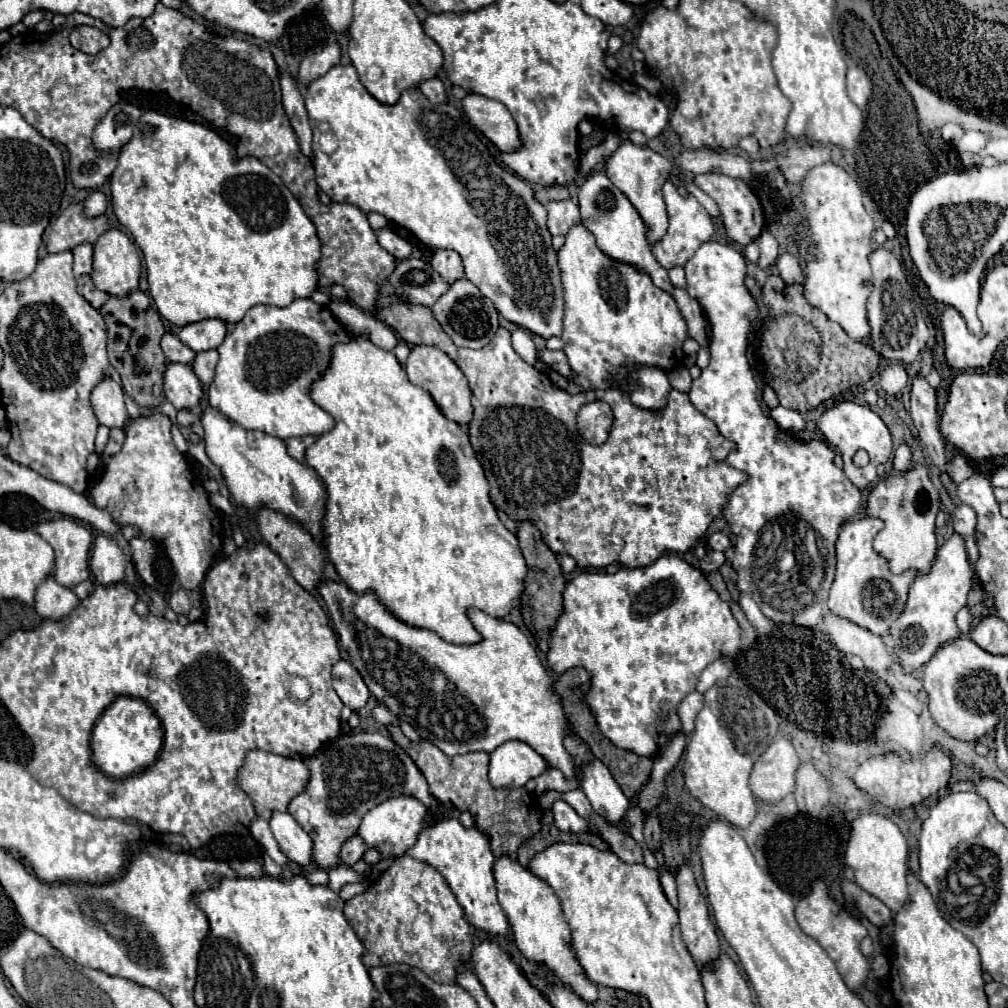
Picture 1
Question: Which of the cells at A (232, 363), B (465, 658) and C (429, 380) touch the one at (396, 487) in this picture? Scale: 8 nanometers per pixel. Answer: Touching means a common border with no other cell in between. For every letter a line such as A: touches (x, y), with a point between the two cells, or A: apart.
A: touches (316, 379)
B: touches (426, 627)
C: touches (431, 397)

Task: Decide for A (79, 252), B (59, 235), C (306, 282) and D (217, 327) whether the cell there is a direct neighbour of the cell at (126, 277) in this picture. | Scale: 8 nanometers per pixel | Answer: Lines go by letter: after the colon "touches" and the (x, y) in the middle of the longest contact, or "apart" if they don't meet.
A: touches (92, 259)
B: touches (100, 235)
C: touches (136, 246)
D: apart

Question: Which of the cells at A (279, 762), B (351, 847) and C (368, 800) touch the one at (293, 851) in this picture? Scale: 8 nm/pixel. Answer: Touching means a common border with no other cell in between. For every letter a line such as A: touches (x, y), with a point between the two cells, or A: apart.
A: touches (274, 811)
B: apart
C: touches (306, 832)

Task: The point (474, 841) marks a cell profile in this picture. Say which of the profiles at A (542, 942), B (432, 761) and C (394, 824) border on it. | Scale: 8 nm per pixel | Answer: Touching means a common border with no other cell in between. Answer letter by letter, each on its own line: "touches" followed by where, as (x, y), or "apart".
A: touches (497, 896)
B: touches (488, 838)
C: touches (417, 838)

